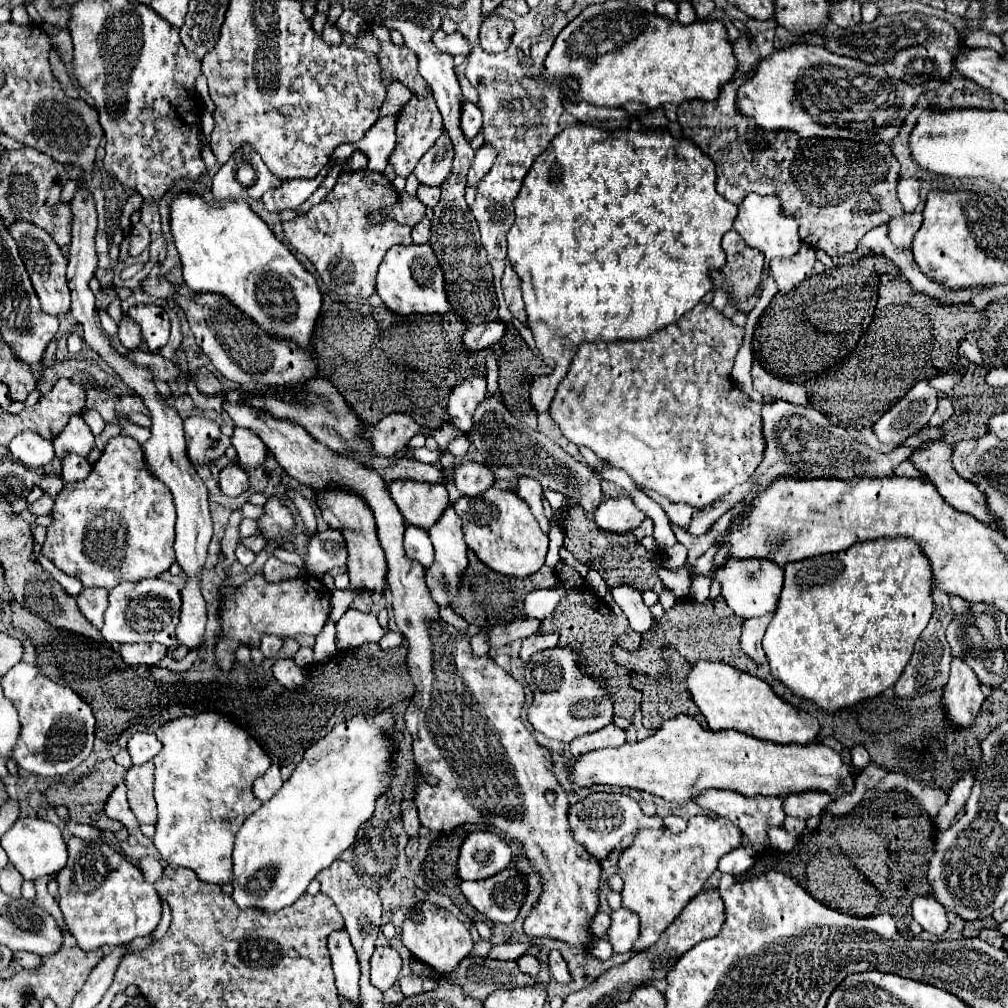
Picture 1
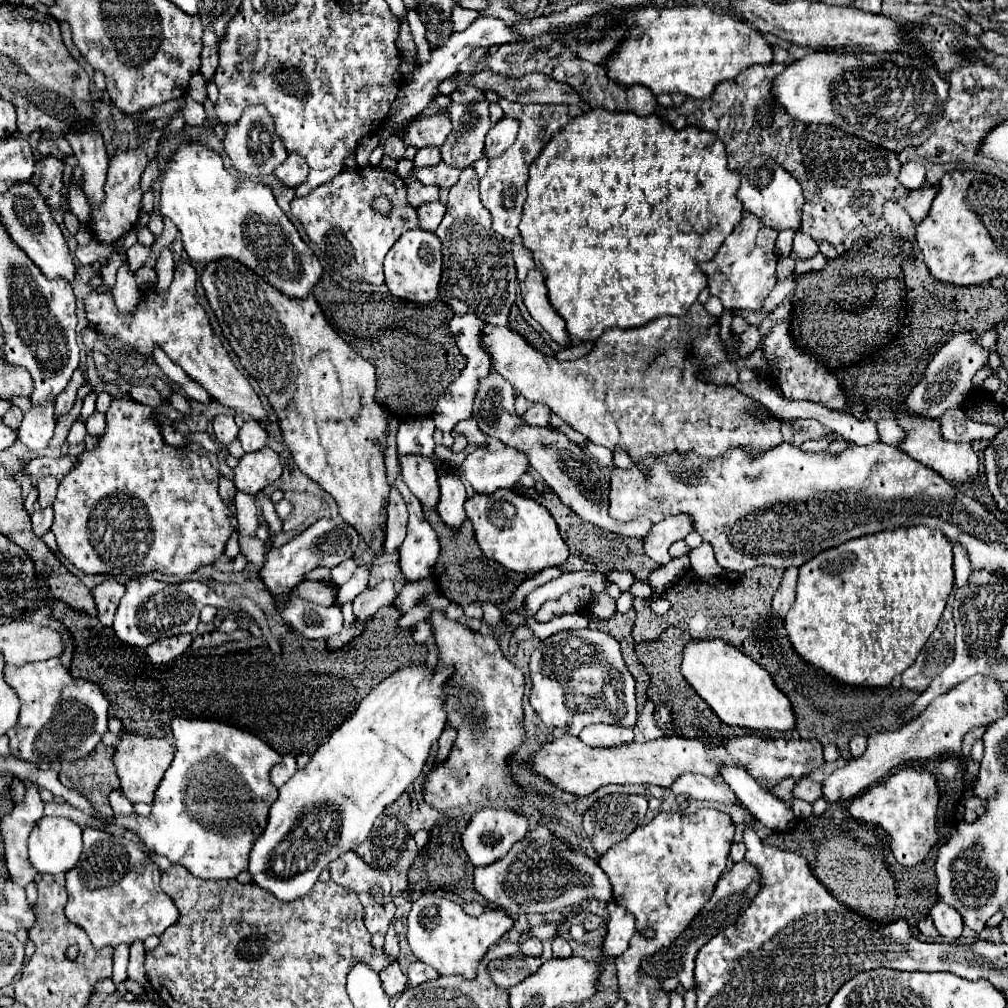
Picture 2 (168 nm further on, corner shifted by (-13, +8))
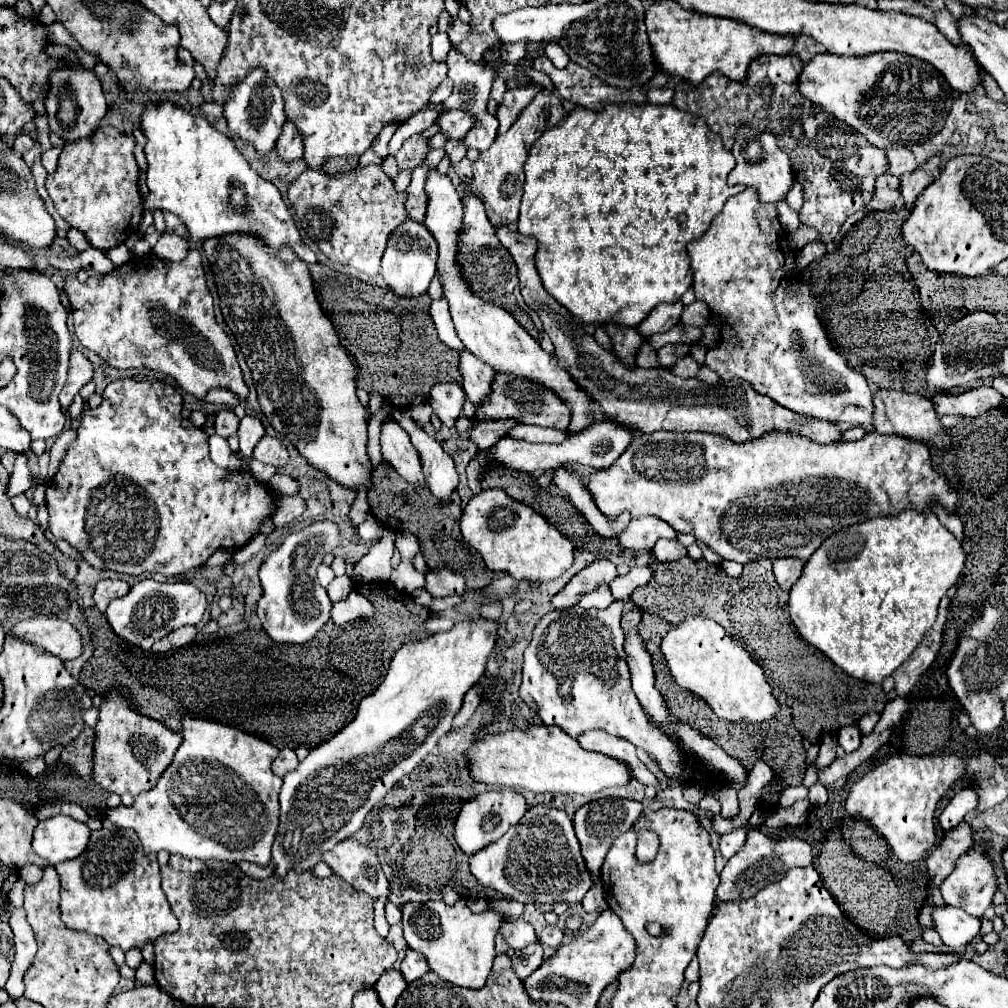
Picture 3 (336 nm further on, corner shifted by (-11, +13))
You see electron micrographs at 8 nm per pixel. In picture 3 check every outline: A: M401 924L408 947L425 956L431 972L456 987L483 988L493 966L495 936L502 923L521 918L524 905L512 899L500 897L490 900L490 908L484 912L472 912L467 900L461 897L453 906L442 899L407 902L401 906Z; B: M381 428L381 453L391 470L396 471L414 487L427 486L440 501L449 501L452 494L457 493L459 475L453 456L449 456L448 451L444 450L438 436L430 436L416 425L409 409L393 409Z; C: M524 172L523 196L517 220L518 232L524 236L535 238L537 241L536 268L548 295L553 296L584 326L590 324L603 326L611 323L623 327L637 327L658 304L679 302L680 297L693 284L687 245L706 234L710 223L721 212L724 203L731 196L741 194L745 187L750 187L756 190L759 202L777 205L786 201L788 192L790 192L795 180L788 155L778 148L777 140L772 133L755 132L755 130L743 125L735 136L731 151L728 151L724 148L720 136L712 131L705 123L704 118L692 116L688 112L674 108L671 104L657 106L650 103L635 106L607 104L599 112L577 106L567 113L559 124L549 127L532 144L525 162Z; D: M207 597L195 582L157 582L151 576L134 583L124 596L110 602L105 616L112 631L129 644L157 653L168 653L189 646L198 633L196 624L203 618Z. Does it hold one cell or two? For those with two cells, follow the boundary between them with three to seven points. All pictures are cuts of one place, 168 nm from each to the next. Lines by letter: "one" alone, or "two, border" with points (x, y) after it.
A: one
B: two, border (389, 418), (392, 418), (407, 433), (411, 444), (419, 455), (425, 485)
C: two, border (731, 151), (734, 167), (726, 176), (726, 184), (728, 186), (739, 184), (745, 186)
D: two, border (193, 626), (187, 624), (178, 627), (174, 631), (170, 631), (158, 639), (151, 648)

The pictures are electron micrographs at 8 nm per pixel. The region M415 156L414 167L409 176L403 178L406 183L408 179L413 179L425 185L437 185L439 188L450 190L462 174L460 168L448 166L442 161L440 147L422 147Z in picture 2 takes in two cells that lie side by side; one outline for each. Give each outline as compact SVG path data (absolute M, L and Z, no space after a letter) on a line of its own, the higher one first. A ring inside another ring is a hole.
M436 146L422 147L414 157L414 166L419 167L430 167L433 165L438 165L442 161L441 149Z
M440 161L438 165L430 167L412 167L409 176L404 177L403 181L408 183L408 179L413 179L425 185L437 185L439 188L450 190L458 182L460 174L462 174L460 168L448 166L445 161Z

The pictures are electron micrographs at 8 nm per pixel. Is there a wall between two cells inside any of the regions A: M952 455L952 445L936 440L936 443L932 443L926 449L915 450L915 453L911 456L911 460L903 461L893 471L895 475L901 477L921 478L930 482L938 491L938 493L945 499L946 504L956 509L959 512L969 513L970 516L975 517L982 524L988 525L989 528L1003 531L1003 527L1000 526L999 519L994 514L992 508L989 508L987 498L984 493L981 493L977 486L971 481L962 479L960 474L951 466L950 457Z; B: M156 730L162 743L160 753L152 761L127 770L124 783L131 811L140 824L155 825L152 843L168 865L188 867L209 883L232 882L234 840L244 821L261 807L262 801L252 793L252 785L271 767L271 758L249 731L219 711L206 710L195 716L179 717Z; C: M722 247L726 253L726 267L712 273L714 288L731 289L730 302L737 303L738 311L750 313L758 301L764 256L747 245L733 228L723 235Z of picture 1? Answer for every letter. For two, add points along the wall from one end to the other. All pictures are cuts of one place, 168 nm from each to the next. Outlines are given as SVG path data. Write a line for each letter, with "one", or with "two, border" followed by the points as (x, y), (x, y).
A: two, border (910, 460), (920, 470), (929, 481)
B: two, border (152, 761), (155, 766), (153, 798), (156, 804), (156, 824)
C: one

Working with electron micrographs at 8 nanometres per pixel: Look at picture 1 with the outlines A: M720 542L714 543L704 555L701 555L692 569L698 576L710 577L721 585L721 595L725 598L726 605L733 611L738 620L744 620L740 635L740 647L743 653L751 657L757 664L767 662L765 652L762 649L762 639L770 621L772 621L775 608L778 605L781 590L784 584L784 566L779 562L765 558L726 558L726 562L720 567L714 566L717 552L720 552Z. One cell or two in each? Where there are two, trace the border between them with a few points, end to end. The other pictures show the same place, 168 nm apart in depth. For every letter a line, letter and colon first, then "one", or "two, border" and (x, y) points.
A: two, border (773, 612), (758, 616), (744, 620)

